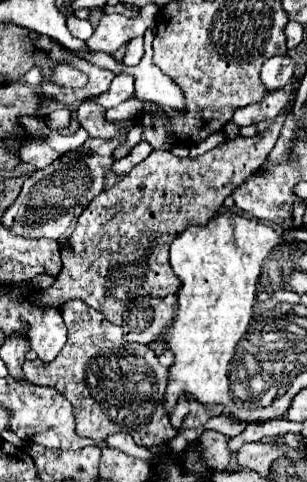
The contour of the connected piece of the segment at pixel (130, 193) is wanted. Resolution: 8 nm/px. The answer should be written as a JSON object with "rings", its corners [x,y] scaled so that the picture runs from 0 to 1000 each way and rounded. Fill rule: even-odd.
{"rings":[[[909,232],[902,245],[876,257],[863,274],[837,274],[818,286],[759,286],[733,290],[720,303],[694,307],[687,315],[648,324],[642,332],[622,328],[583,328],[557,315],[498,311],[459,340],[446,340],[381,386],[329,398],[277,432],[277,440],[257,448],[244,477],[225,490],[225,506],[199,515],[199,539],[205,560],[186,568],[179,585],[153,602],[107,602],[94,610],[94,622],[114,639],[192,639],[212,622],[270,622],[296,639],[322,643],[362,672],[394,672],[394,651],[414,639],[427,622],[446,614],[550,614],[583,602],[583,581],[564,568],[564,556],[550,548],[550,510],[557,502],[609,477],[622,465],[616,452],[648,452],[648,465],[668,465],[700,440],[720,432],[726,415],[798,378],[811,361],[824,361],[870,328],[883,307],[896,303],[909,274],[935,249],[941,232]],[[459,498],[492,498],[492,510],[459,510]]]}

